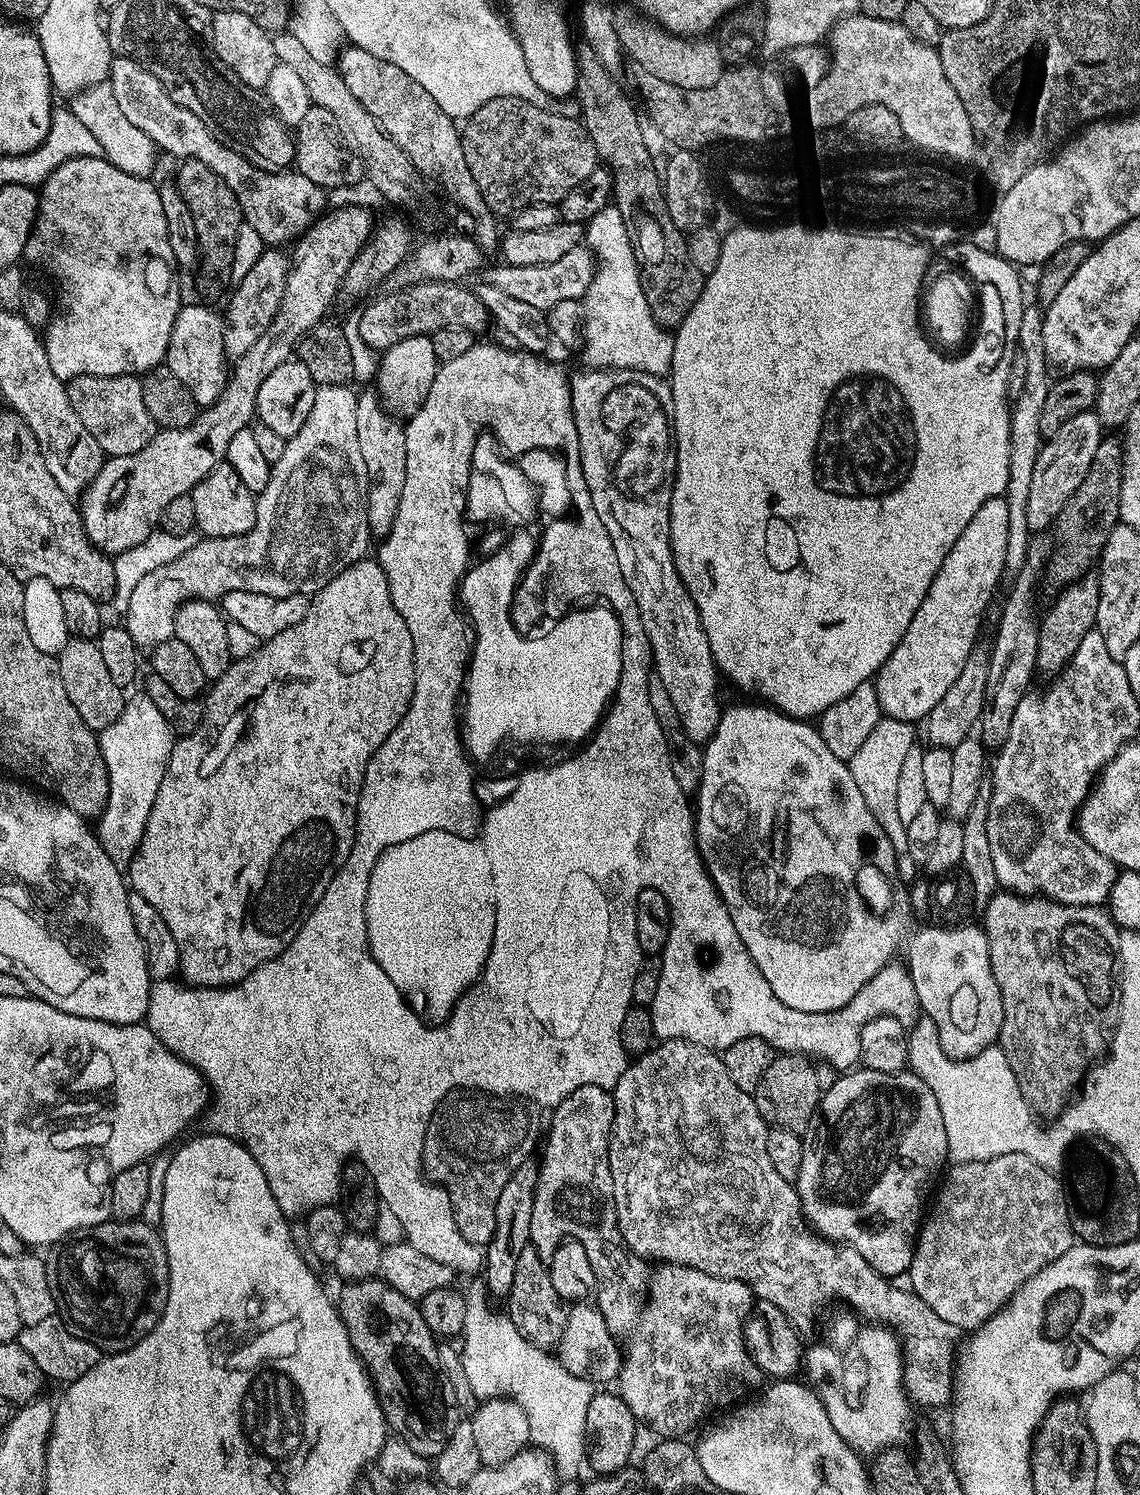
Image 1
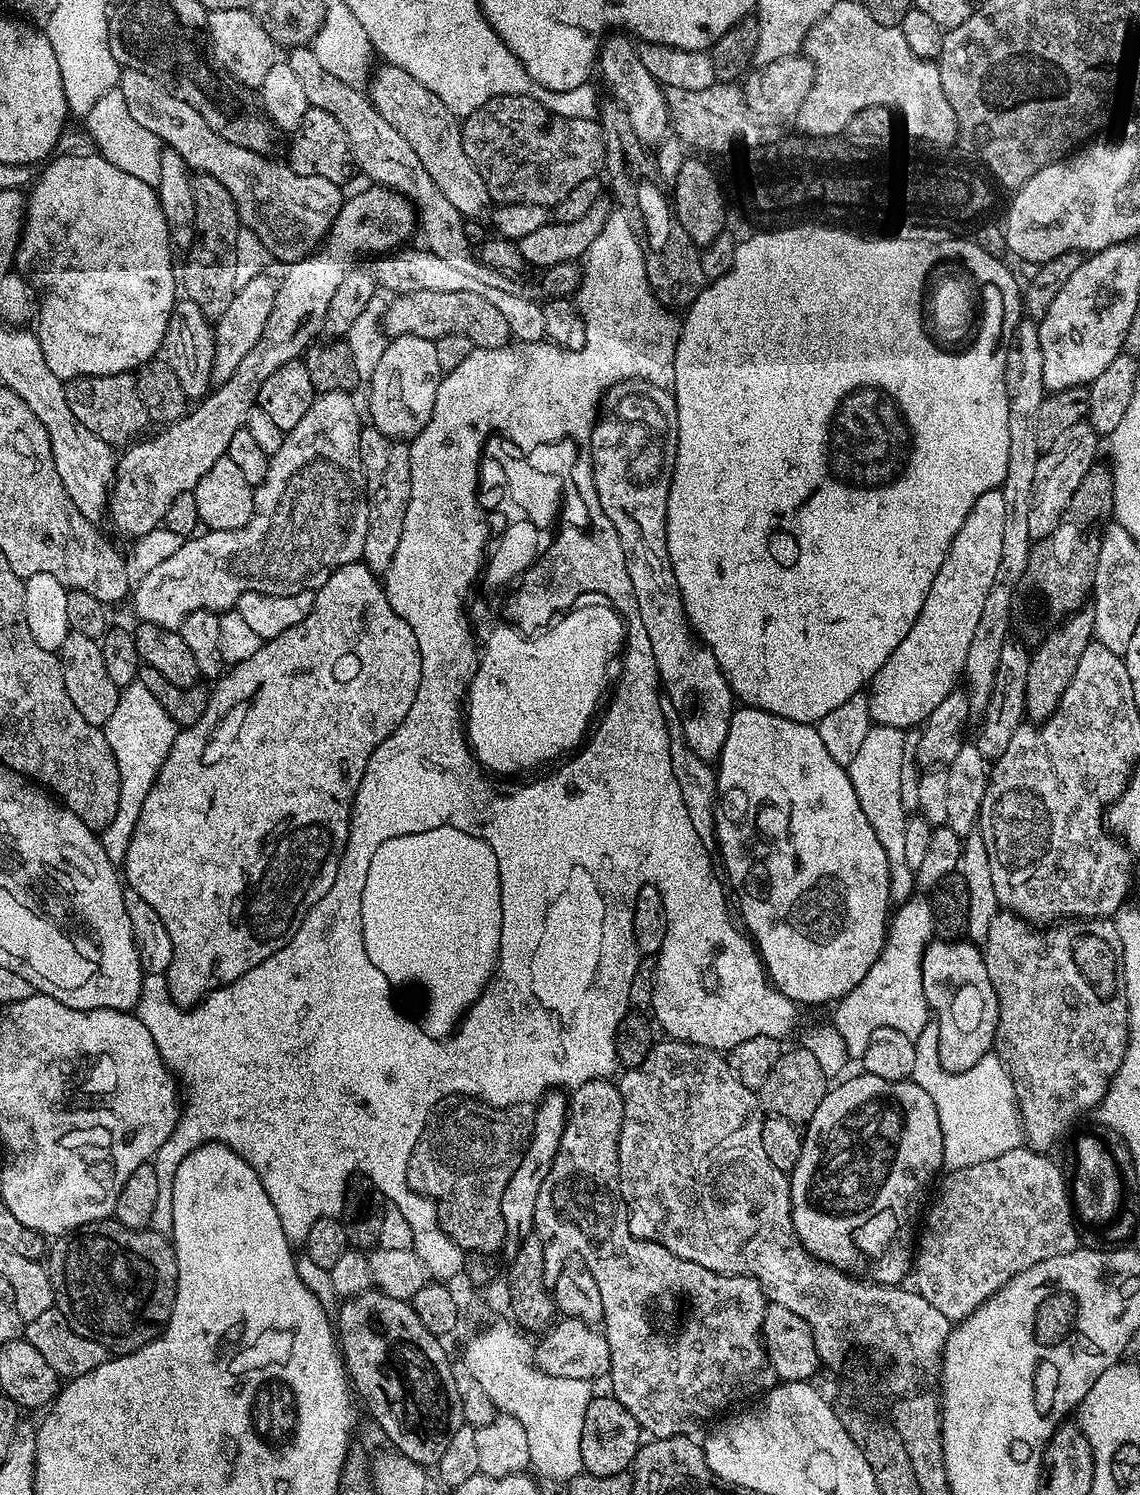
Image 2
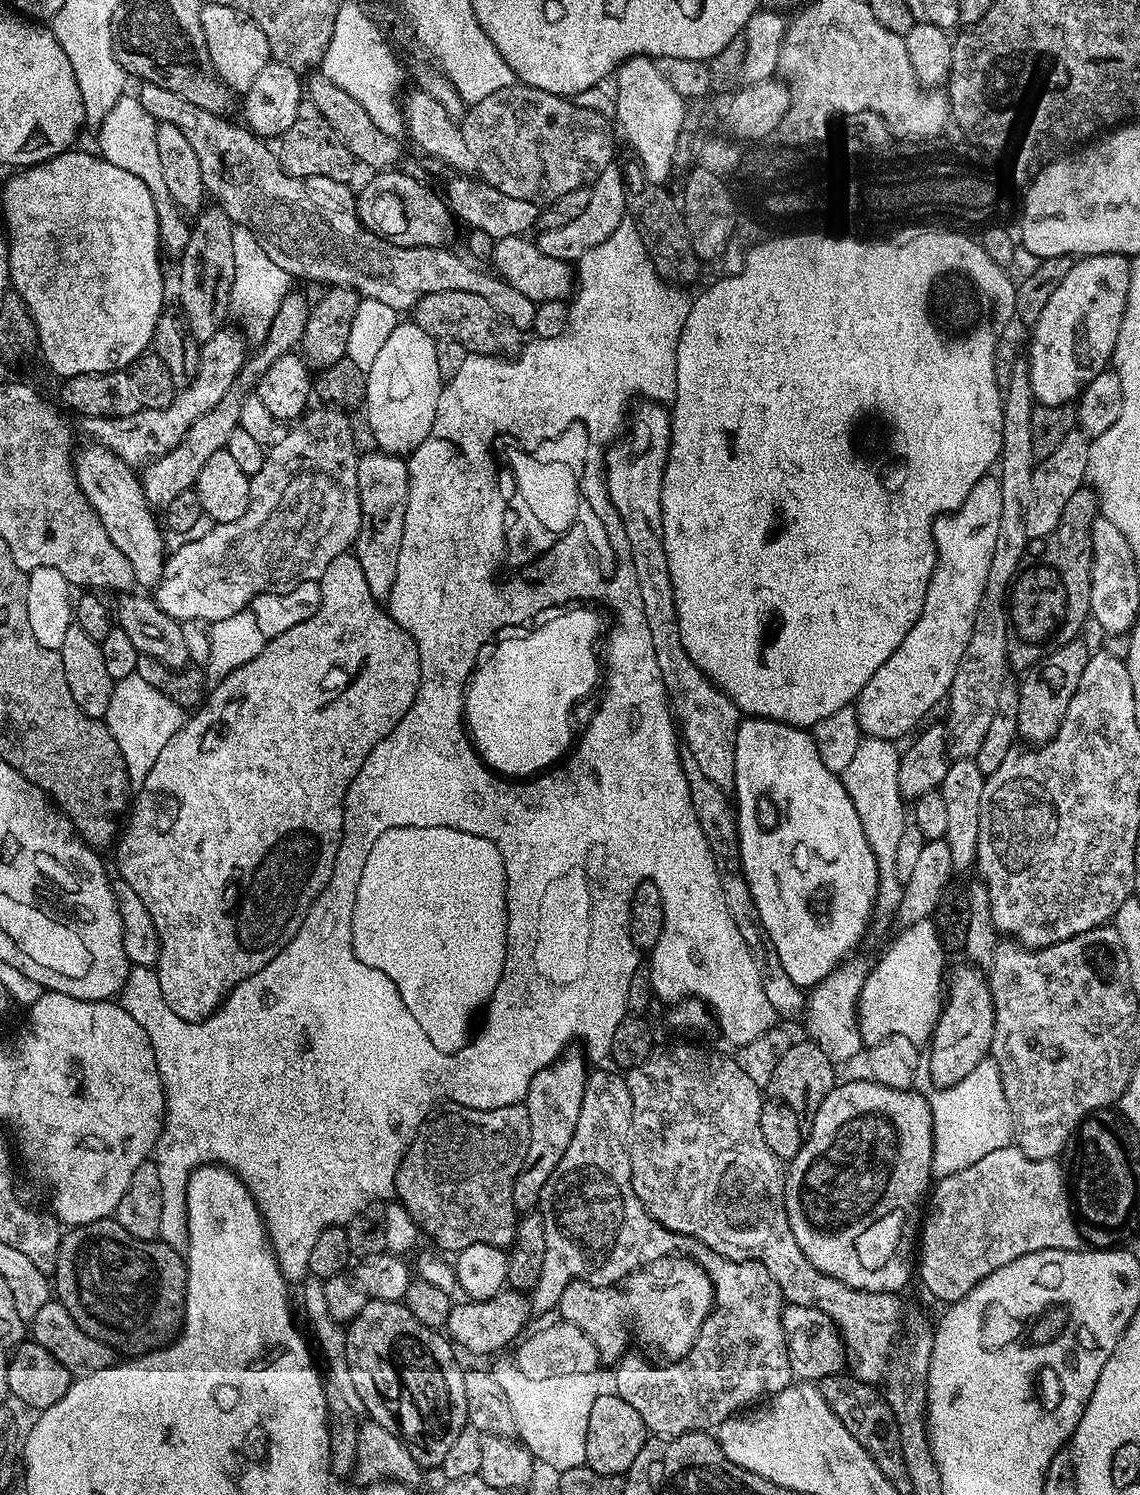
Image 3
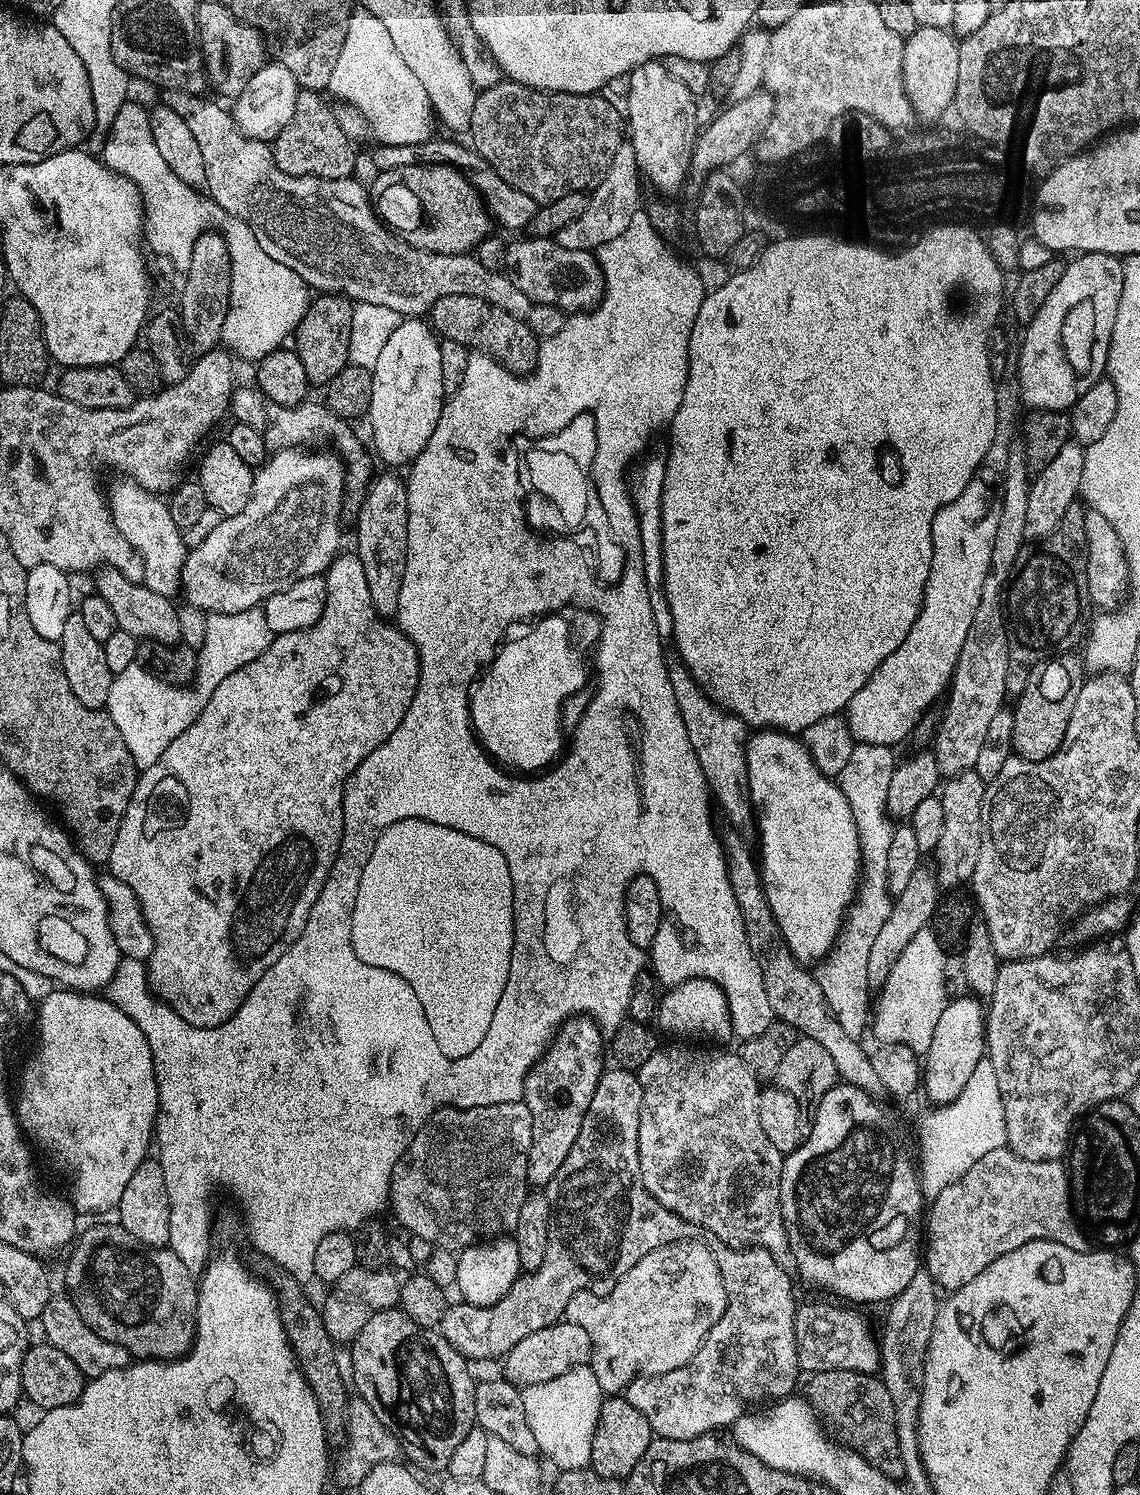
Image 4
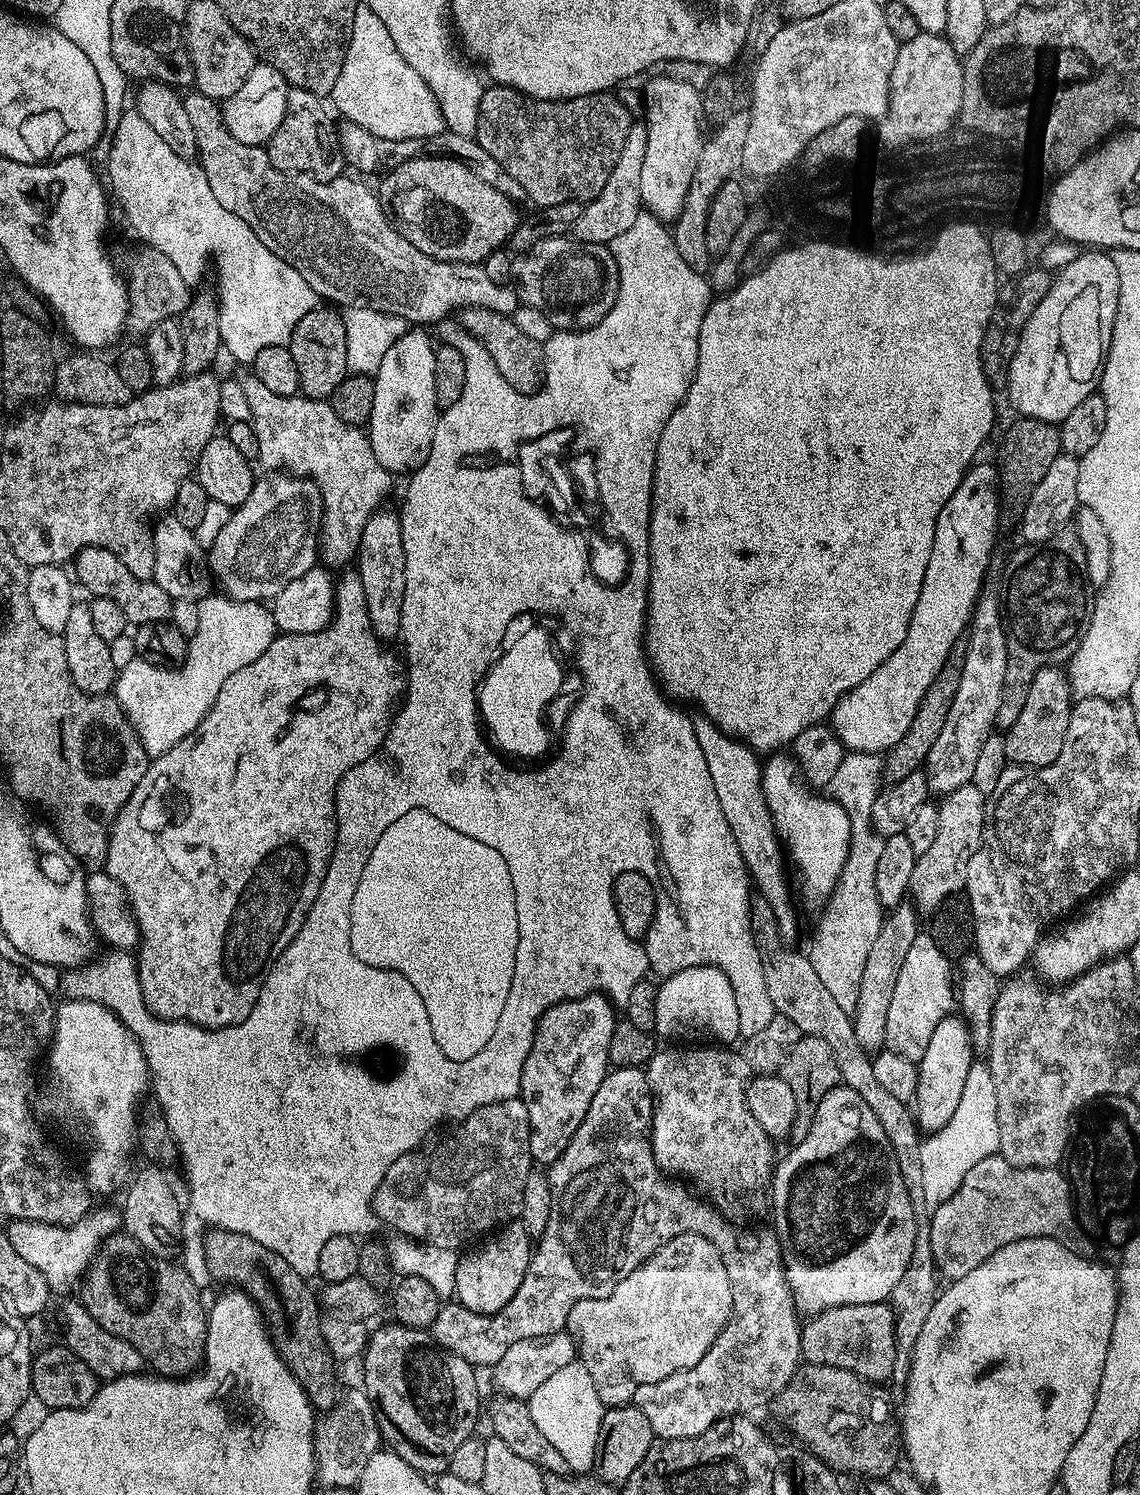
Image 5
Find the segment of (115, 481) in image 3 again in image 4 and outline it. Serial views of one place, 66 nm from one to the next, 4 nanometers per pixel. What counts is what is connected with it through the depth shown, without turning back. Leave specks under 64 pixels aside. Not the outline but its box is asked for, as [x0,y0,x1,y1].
[106,478,190,598]

